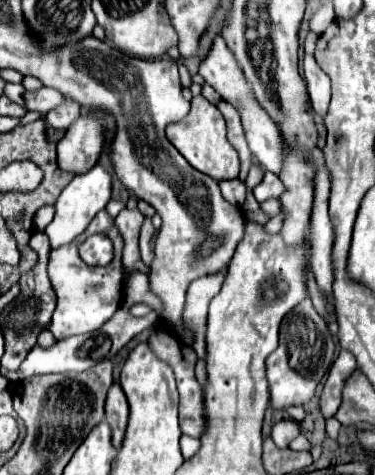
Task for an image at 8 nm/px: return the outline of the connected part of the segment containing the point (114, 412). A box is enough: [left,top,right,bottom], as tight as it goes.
[105,383,129,447]

